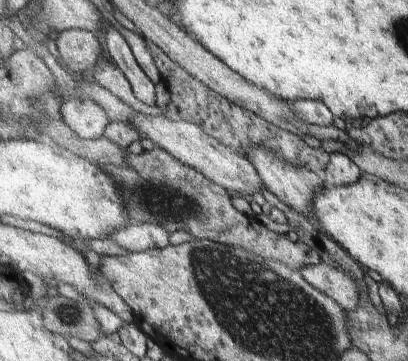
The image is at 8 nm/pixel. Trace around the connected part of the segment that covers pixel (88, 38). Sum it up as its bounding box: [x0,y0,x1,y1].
[56,29,104,76]

